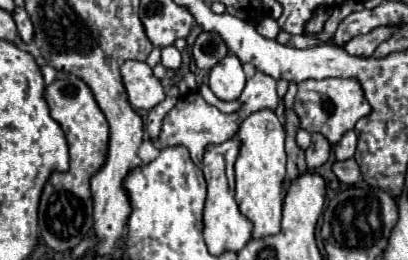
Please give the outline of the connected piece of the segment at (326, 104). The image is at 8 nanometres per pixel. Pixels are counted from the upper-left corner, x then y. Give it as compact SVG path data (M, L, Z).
M351 77L351 79L307 79L299 83L299 91L295 95L295 105L293 105L299 121L301 121L301 129L315 133L319 131L331 145L335 145L347 131L351 131L355 127L355 123L371 113L369 103L363 97L363 89L359 79Z

